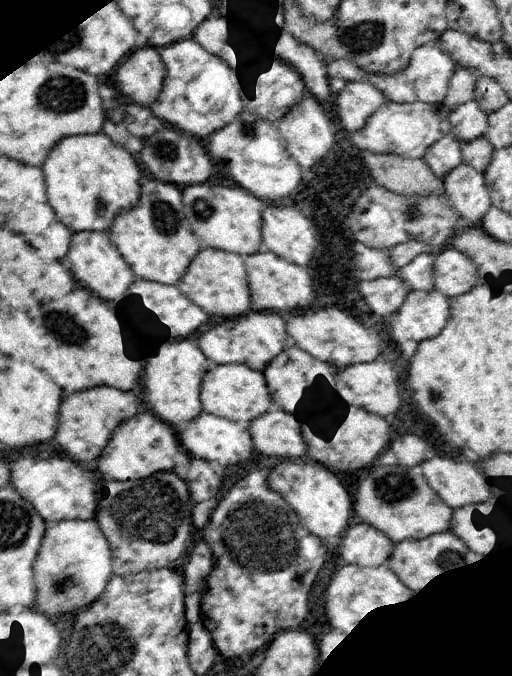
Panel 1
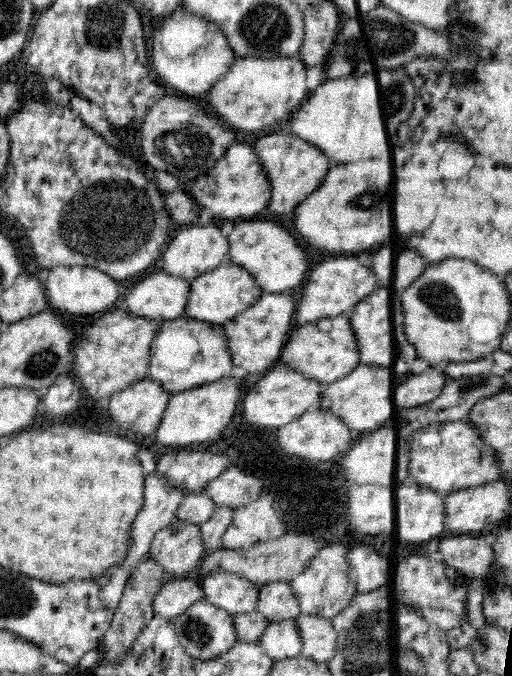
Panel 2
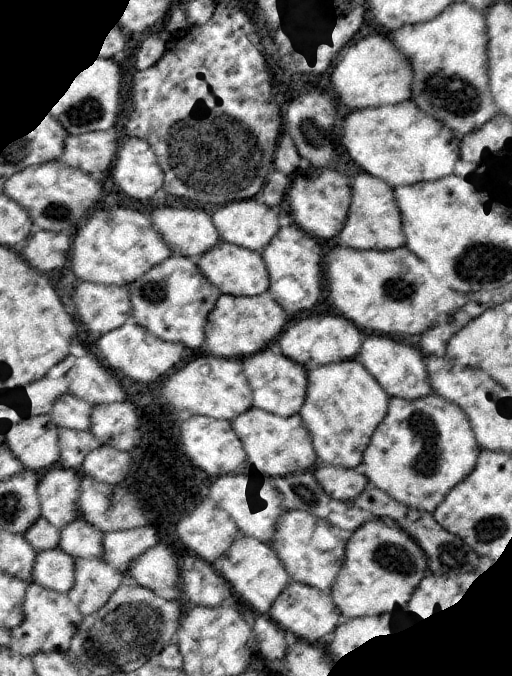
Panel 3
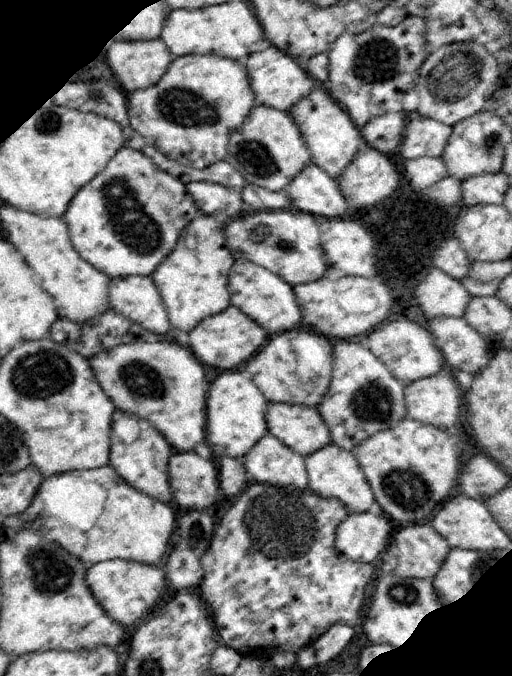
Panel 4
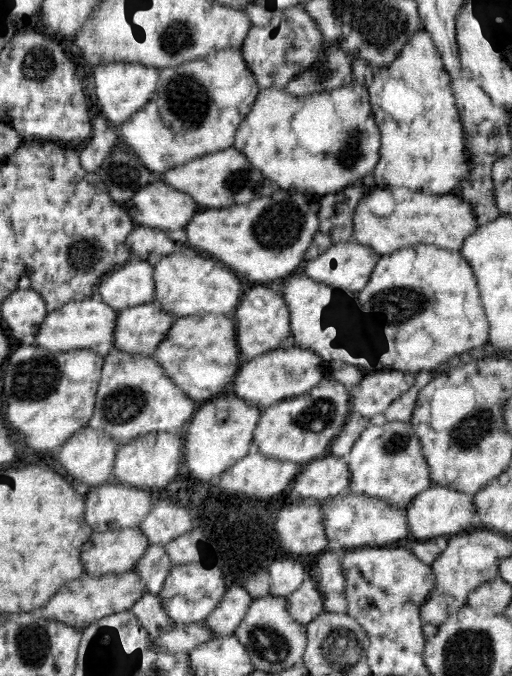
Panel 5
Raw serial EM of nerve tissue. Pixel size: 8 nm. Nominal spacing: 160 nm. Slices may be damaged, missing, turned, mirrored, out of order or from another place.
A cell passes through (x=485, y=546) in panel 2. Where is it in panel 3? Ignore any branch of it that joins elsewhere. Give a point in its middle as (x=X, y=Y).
(x=272, y=646)

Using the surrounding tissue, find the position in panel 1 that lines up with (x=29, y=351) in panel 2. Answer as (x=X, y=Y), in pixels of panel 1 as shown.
(x=412, y=509)

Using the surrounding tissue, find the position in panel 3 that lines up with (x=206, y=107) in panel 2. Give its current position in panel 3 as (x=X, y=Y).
(x=366, y=127)

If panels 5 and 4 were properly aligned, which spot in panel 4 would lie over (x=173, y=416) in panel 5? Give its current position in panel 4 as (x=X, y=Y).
(x=368, y=360)

